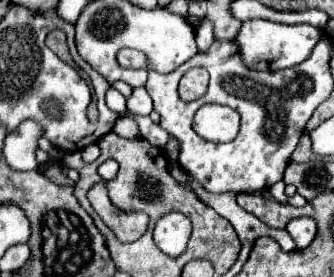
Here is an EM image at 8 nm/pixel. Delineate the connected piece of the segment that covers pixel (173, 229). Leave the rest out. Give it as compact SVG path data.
M179 212L162 215L154 225L154 243L170 257L180 255L190 239L192 225L190 220Z

